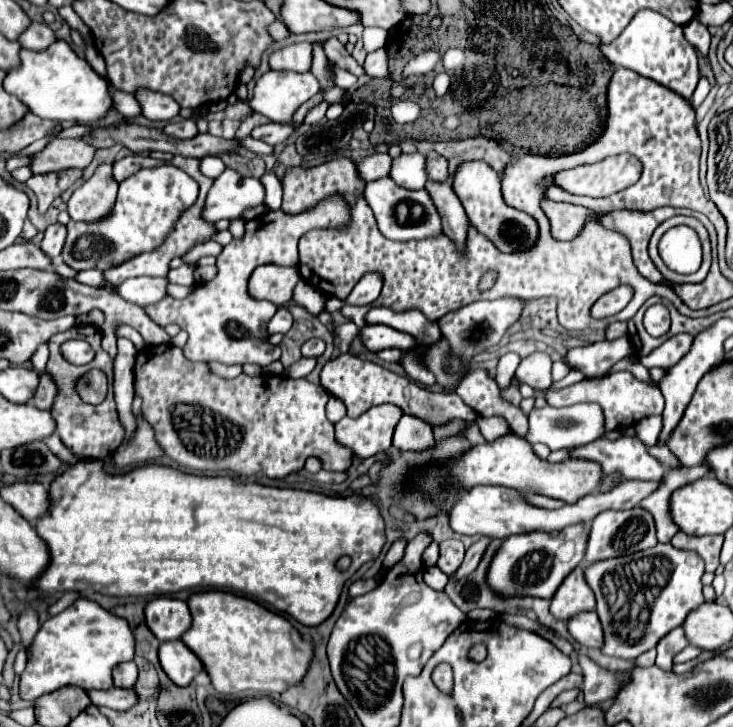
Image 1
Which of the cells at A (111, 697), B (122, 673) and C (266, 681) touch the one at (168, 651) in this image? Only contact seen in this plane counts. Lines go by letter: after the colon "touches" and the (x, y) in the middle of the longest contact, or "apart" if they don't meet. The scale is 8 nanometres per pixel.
A: apart
B: apart
C: touches (193, 652)

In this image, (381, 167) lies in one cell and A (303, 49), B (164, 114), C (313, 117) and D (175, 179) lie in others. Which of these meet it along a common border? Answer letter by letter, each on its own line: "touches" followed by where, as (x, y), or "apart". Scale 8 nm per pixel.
A: apart
B: apart
C: apart
D: apart

